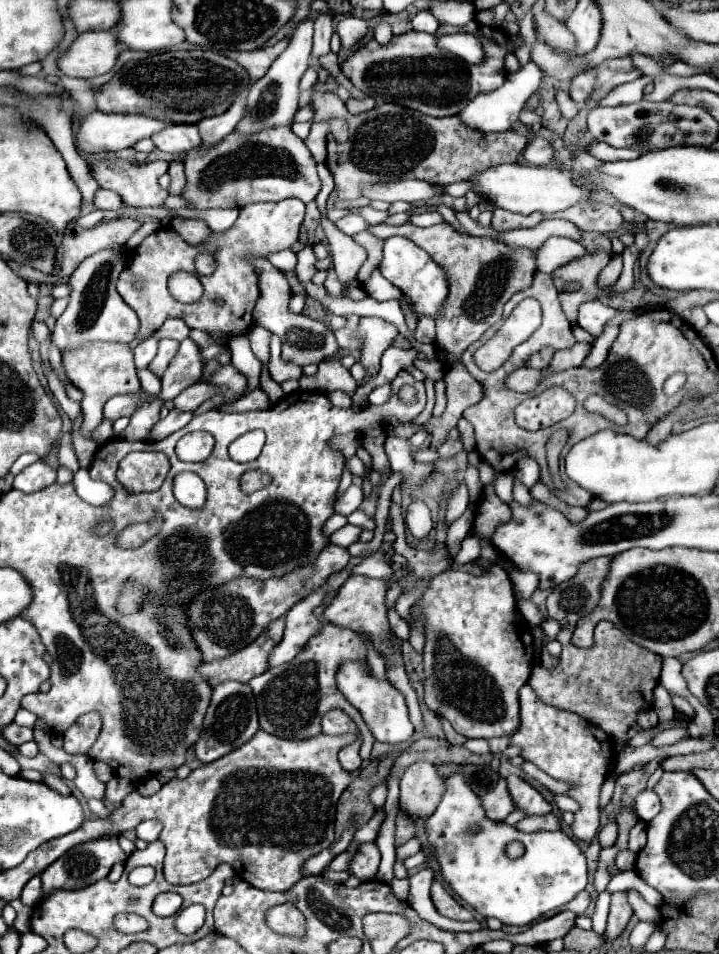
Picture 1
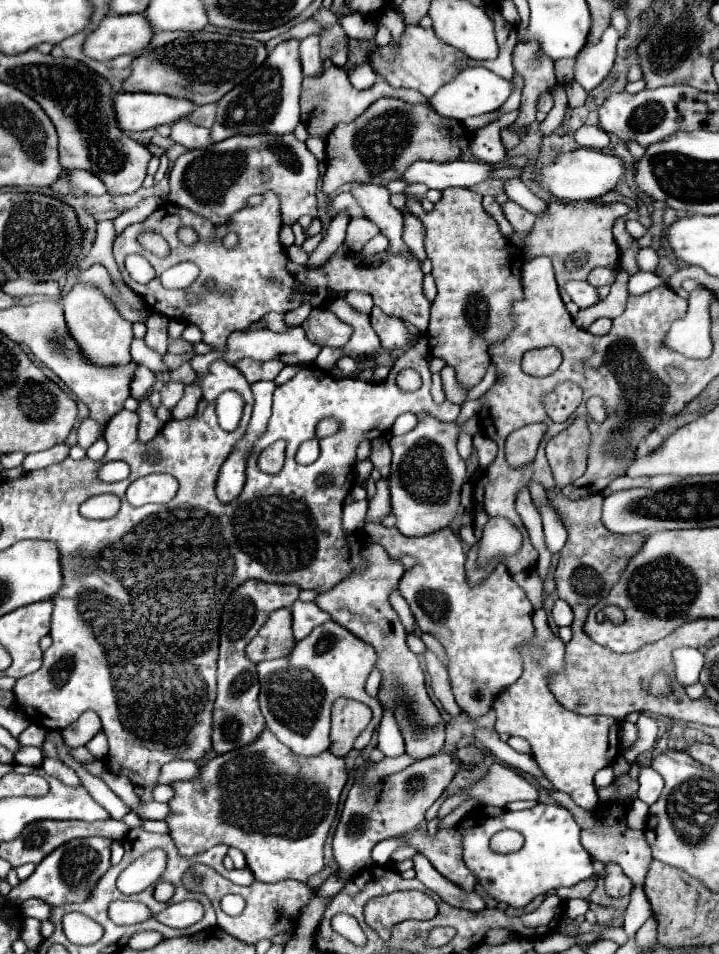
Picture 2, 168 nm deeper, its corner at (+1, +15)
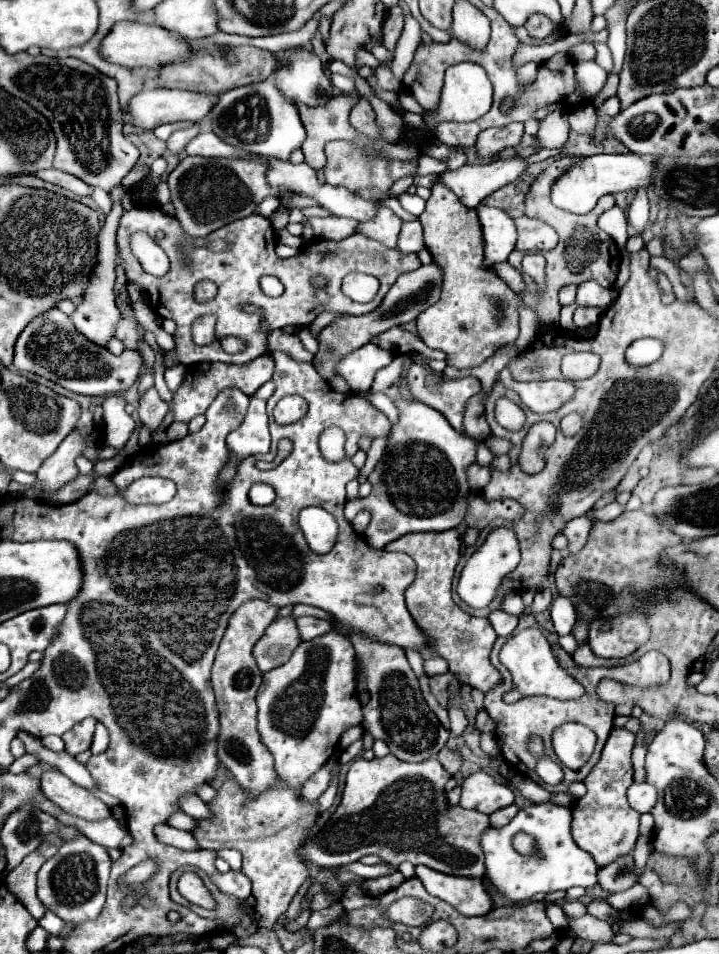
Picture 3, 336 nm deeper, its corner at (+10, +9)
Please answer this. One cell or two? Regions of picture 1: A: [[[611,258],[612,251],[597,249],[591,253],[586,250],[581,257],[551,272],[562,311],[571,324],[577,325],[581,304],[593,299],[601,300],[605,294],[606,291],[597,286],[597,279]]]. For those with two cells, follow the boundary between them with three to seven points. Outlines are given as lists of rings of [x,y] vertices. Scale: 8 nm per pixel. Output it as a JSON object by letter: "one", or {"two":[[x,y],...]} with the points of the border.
{"A":"one"}

